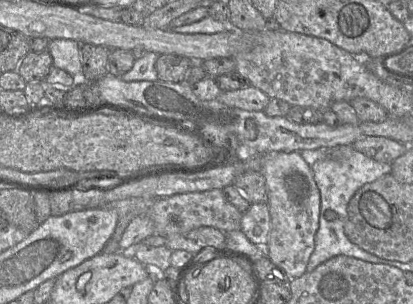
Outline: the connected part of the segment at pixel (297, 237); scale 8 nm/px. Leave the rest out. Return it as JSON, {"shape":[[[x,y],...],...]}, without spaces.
{"shape":[[[278,152],[278,153],[267,153],[267,154],[254,154],[263,155],[263,169],[262,173],[265,177],[267,184],[267,203],[270,210],[271,218],[271,229],[267,241],[267,257],[278,267],[282,268],[291,278],[300,278],[306,272],[309,259],[315,248],[315,236],[319,228],[320,219],[320,191],[314,179],[314,174],[311,167],[311,161],[307,154],[301,152]]]}

